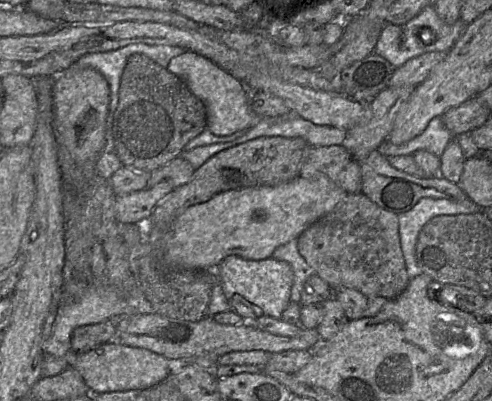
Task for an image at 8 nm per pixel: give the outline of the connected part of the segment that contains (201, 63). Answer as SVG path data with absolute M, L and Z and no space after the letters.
M185 51L182 55L172 58L167 69L182 79L191 92L205 103L207 128L214 135L224 136L240 130L248 131L261 120L262 117L252 110L247 98L246 92L253 89L208 58L192 51Z

